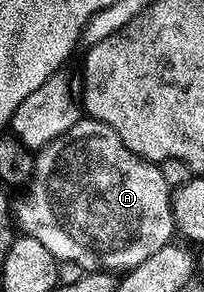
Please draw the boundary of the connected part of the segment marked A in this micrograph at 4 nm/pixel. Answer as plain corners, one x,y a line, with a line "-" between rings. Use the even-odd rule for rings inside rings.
82,117
63,136
59,136
55,141
47,143
44,149
36,151
31,181
32,188
31,198
33,203
30,206
21,206
18,210
16,207
16,225
18,222
25,229
22,231
28,237
39,240
39,244
43,244
43,248
47,248
47,252
51,252
51,256
55,256
58,262
74,261
76,264
81,265
86,272
117,272
113,270
128,272
139,264
143,264
143,260
155,256
155,252
159,252
163,247
170,245
174,241
173,196
167,180
163,180
163,172
160,165
156,162
149,162
145,158
140,158
138,154
131,152
131,148
127,148
127,144
123,144
119,134
116,134
107,124
96,122
91,117

